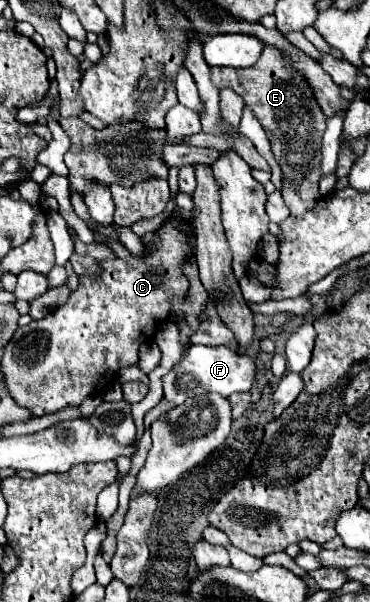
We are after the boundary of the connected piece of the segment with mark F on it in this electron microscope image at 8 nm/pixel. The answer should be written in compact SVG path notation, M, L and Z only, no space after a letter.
M190 346L186 356L162 378L164 400L172 406L184 404L184 400L202 396L206 392L218 392L224 398L236 392L248 392L254 380L254 360L248 354L238 354L234 350L226 350L226 346L208 348L208 346Z

